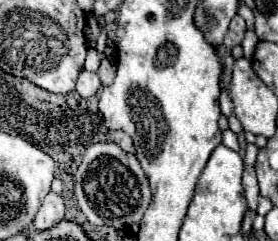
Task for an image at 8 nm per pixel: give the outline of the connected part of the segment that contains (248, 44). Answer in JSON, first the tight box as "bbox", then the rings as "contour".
{"bbox":[241,29,259,59],"contour":[[[249,29],[249,31],[245,33],[245,39],[243,39],[243,43],[241,43],[241,47],[243,47],[243,51],[245,51],[245,57],[247,57],[247,59],[251,59],[251,57],[253,57],[257,43],[259,43],[259,39],[257,39],[255,31],[253,31],[253,29]]]}

